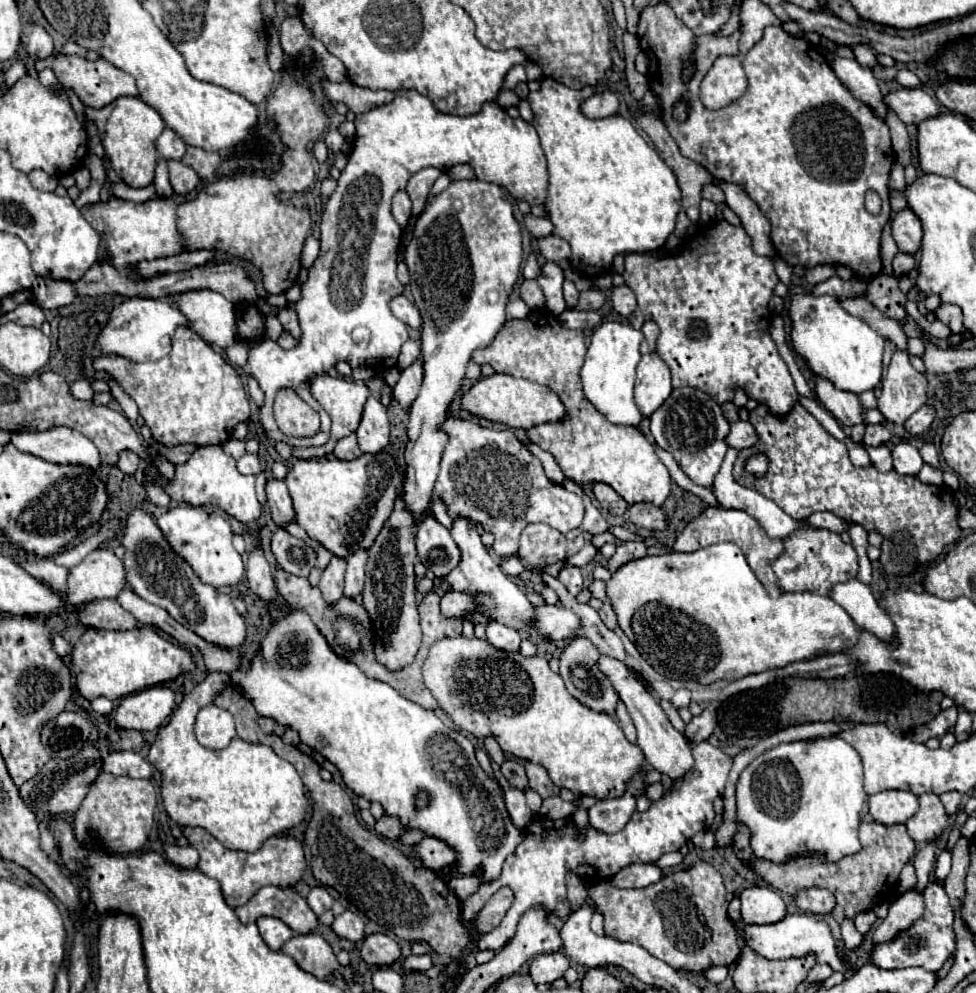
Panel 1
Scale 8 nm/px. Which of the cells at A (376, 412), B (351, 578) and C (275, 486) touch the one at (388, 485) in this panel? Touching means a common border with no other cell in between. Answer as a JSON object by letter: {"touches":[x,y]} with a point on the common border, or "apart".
{"A":{"touches":[373,453]},"B":{"touches":[354,550]},"C":{"touches":[291,499]}}

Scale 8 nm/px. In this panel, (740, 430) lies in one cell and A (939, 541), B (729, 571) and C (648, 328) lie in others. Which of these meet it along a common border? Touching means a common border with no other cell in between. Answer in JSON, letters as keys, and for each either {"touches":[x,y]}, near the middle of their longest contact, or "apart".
{"A":{"touches":[756,435]},"B":"apart","C":"apart"}

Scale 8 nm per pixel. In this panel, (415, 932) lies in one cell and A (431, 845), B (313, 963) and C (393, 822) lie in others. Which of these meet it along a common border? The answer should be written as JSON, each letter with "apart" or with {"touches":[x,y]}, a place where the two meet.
{"A":{"touches":[428,867]},"B":"apart","C":{"touches":[383,837]}}

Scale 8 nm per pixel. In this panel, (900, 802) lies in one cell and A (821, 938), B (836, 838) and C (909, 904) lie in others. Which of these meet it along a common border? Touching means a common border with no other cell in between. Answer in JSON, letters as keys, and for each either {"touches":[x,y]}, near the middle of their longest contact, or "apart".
{"A":"apart","B":{"touches":[867,803]},"C":"apart"}

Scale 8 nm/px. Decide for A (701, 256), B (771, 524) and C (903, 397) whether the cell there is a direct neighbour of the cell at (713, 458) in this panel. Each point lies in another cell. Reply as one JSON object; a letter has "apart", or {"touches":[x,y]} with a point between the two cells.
{"A":{"touches":[701,390]},"B":{"touches":[719,469]},"C":"apart"}

